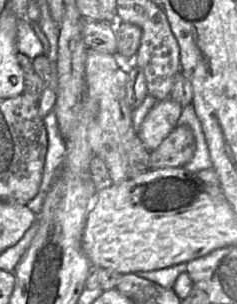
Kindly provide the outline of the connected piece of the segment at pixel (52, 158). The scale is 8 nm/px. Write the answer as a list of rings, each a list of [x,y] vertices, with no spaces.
[[[53,110],[50,111],[43,118],[43,121],[48,137],[47,159],[44,163],[39,191],[37,195],[26,204],[27,207],[36,215],[38,215],[42,210],[53,177],[64,161],[66,152],[65,140],[60,135],[55,112]]]

